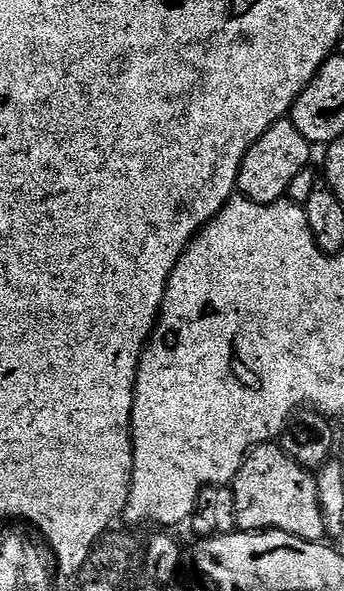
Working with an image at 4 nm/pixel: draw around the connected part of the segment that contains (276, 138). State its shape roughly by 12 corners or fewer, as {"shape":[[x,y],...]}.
{"shape":[[289,120],[245,152],[238,193],[257,204],[287,198],[313,144]]}

